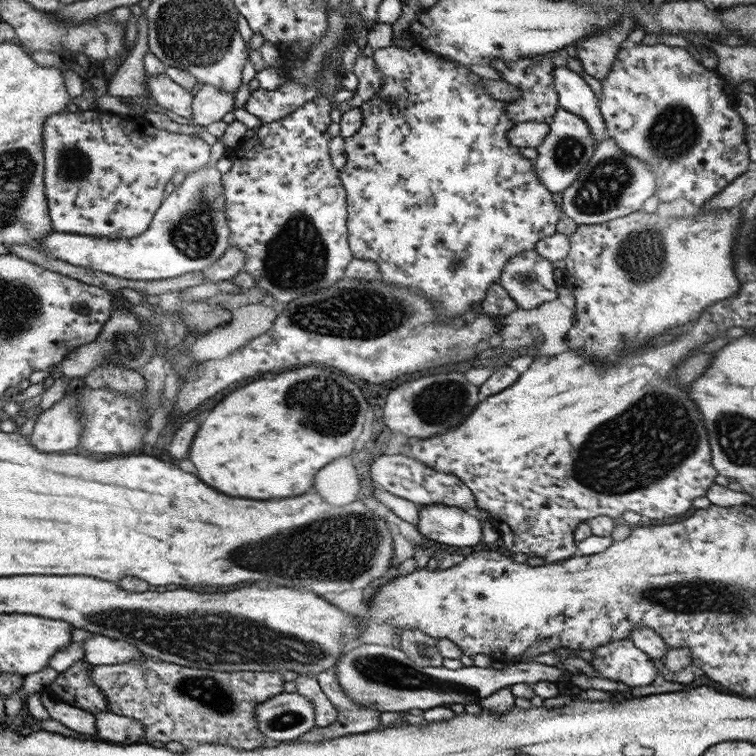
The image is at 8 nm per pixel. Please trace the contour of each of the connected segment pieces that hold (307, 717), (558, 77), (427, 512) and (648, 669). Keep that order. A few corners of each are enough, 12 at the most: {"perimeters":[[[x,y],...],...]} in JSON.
{"perimeters":[[[285,692],[257,706],[272,741],[312,730],[313,697]],[[553,66],[559,107],[604,136],[599,99],[582,75]],[[420,505],[416,527],[431,543],[482,540],[481,521],[456,506]],[[628,636],[598,645],[589,664],[629,687],[653,683],[654,660]]]}

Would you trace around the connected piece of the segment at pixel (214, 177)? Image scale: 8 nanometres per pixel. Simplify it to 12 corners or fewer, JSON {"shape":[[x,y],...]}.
{"shape":[[206,164],[150,228],[109,239],[52,231],[53,258],[128,280],[203,271],[232,231],[224,174]]}

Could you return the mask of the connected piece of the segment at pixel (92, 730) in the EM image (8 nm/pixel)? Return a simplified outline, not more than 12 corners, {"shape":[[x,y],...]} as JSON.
{"shape":[[40,698],[52,719],[74,732],[96,734],[96,717],[66,703]]}

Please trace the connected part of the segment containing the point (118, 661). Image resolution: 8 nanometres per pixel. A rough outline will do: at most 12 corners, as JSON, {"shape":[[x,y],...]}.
{"shape":[[93,635],[81,643],[91,665],[122,665],[145,656],[128,642]]}

